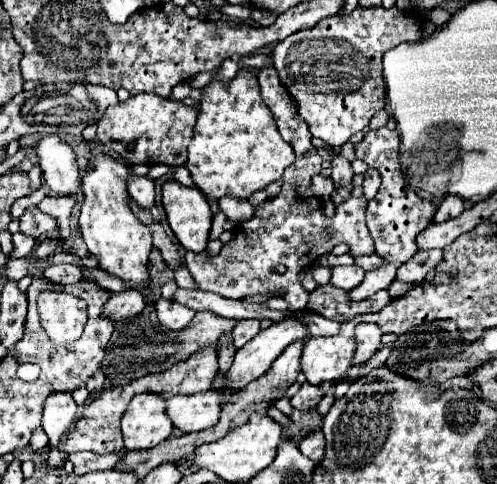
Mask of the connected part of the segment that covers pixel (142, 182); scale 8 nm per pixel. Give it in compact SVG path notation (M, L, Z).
M129 173L127 191L129 191L133 201L141 209L151 209L153 207L153 199L155 199L155 181L153 179L149 179L149 177L135 177L133 173Z

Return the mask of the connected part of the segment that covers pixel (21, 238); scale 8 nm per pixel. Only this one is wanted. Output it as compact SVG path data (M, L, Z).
M13 233L13 253L11 253L11 257L25 257L25 255L29 255L31 251L33 251L33 247L35 247L35 237L31 237L31 235L25 235L25 233Z

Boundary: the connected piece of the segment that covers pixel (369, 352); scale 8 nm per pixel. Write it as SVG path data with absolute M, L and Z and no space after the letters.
M359 323L355 327L355 341L357 341L357 351L353 357L353 365L357 363L365 363L367 359L373 357L373 353L379 349L381 345L381 329L377 327L377 323Z

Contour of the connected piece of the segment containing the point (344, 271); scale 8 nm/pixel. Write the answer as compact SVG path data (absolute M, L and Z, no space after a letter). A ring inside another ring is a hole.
M351 265L351 267L333 267L331 269L331 285L351 291L353 287L357 287L363 281L365 271L359 265Z

